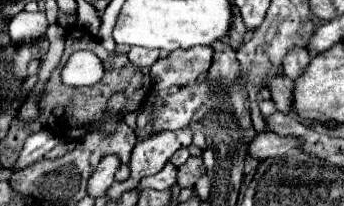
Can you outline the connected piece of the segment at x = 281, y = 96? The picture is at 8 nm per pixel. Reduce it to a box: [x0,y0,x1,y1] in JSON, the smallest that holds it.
[269,75,293,115]

